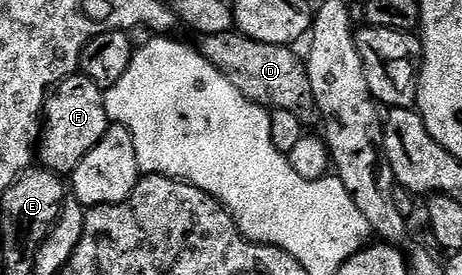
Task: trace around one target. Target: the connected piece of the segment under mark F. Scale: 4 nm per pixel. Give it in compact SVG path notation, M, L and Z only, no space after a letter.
M67 77L46 98L44 116L40 122L40 140L36 146L37 160L59 175L73 174L80 159L84 159L84 155L92 151L92 147L105 135L107 128L104 90L87 77Z

